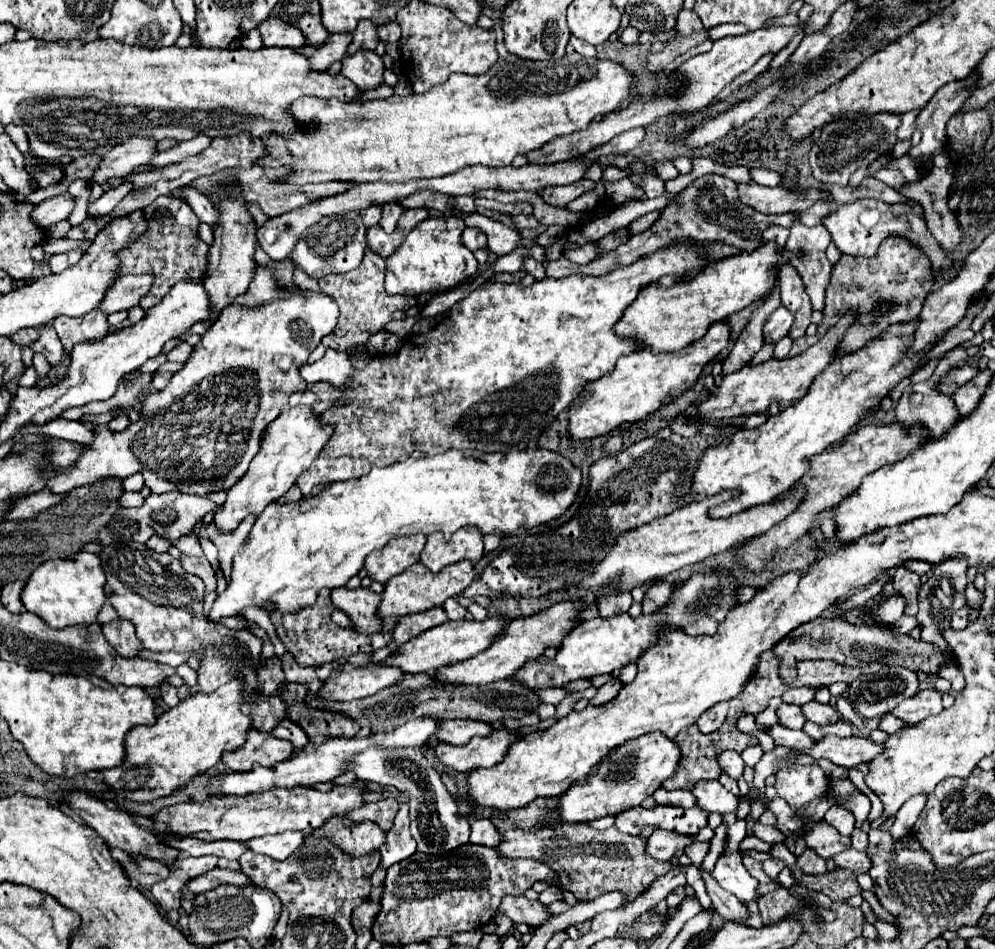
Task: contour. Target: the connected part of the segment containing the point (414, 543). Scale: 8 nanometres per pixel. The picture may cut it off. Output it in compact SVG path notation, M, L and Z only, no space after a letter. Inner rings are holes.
M423 533L391 539L389 545L367 557L365 569L369 571L369 577L373 581L385 583L391 577L403 573L409 565L419 561L421 551L425 549L425 541L427 539Z

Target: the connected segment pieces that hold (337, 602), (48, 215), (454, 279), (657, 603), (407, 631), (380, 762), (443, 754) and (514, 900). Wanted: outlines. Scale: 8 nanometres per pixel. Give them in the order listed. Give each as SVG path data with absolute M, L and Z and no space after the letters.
M333 589L331 593L333 605L351 619L353 629L359 633L379 633L383 631L383 621L379 621L377 607L381 603L381 595L371 589Z
M71 195L53 197L53 199L39 203L39 207L33 209L33 219L39 219L39 227L47 229L57 221L67 219L71 215L73 207L75 207L75 201L71 199Z
M457 215L429 217L415 225L401 247L389 255L385 291L389 295L423 295L423 293L443 293L457 287L465 277L477 273L477 261L473 253L461 243L461 233L465 223Z
M657 581L653 583L647 591L645 591L645 599L643 599L643 613L653 613L653 609L663 607L667 603L667 599L673 593L673 585L665 583L665 581Z
M435 607L435 609L429 609L427 613L417 613L411 617L401 617L393 627L393 637L389 647L397 649L403 643L407 643L411 637L417 637L423 631L433 629L445 621L447 621L447 615L443 613L443 607Z
M371 745L353 759L349 771L353 771L357 779L363 781L405 787L405 791L411 797L409 819L411 819L411 835L417 841L417 851L445 853L457 849L459 845L469 843L469 833L471 833L469 821L459 813L455 799L449 795L447 787L441 781L441 775L419 749L389 749L389 747Z
M495 729L487 737L475 735L465 745L455 747L455 745L447 745L447 743L437 743L435 749L437 749L441 763L445 763L447 767L451 767L455 771L469 773L473 769L491 767L491 765L497 765L499 761L503 761L511 743L519 741L521 737L523 735L519 735L517 731Z
M503 897L499 905L499 913L509 917L513 923L525 923L525 925L541 925L549 919L549 913L545 905L539 901L529 901L527 897Z

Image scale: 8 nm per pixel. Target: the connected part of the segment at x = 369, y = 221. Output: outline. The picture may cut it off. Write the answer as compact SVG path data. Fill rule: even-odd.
M371 205L367 209L361 209L361 217L365 227L375 227L381 219L381 205Z

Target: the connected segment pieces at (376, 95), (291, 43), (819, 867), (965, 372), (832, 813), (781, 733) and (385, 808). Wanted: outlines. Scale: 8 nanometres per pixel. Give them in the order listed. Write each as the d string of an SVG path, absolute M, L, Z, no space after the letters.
M384 83L377 89L362 93L359 100L365 102L373 99L384 99L391 97L391 95L394 95L394 89Z
M269 17L267 21L263 21L263 25L259 25L261 37L265 47L289 47L289 49L299 49L309 45L307 37L301 33L301 29L297 29L295 25L285 23L279 17Z
M805 849L805 853L801 857L797 857L797 865L809 873L809 875L821 875L821 873L827 873L827 867L825 867L825 861L813 851L813 849Z
M969 359L965 367L959 369L951 369L945 377L941 377L939 385L935 385L935 389L939 389L939 393L945 395L953 395L955 389L967 381L971 381L971 377L975 377L977 373L977 359Z
M831 807L825 817L823 817L829 825L833 825L839 833L843 835L851 835L853 827L855 827L855 817L851 811L843 809L843 807Z
M779 723L769 727L767 733L773 737L775 745L783 745L789 749L807 749L807 747L815 745L815 741L811 737L807 737L803 731L791 731Z
M383 799L379 803L367 803L363 809L351 811L347 817L351 823L363 823L363 821L373 821L377 823L383 831L391 829L393 819L399 811L397 799Z

